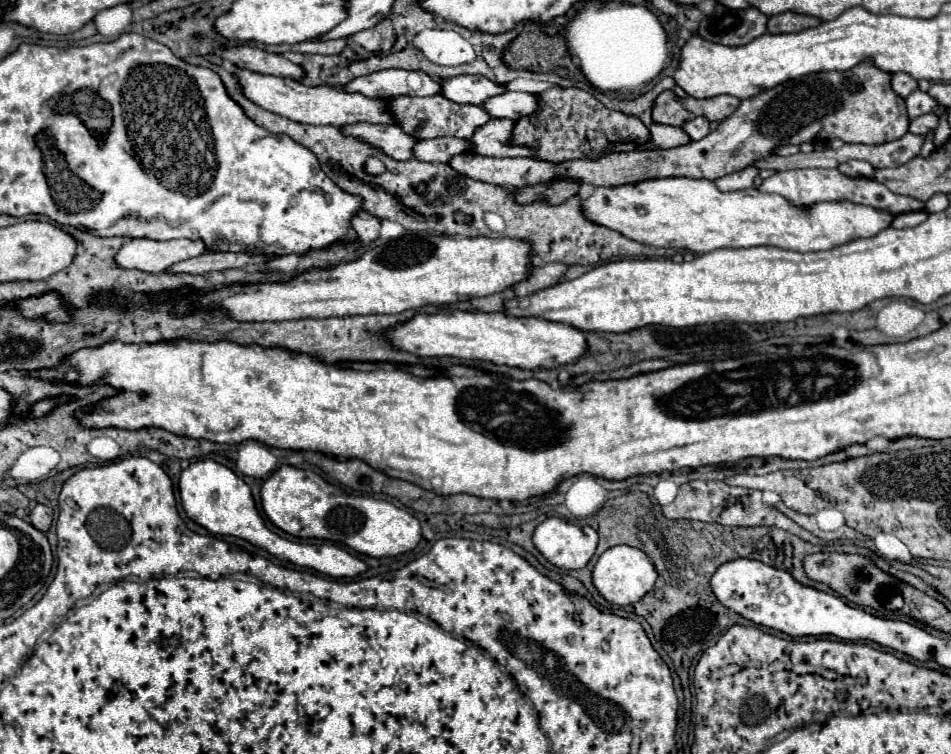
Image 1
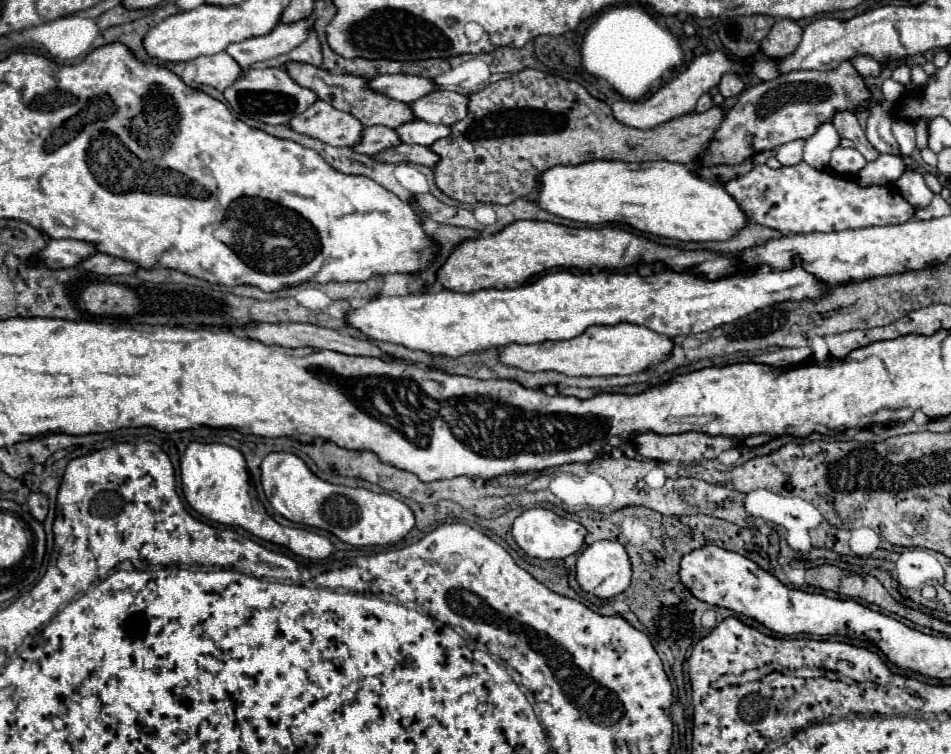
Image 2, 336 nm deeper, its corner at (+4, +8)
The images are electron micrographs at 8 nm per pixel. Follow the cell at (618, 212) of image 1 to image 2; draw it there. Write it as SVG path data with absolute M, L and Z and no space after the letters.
M582 163L580 167L552 167L542 177L540 207L548 213L582 223L624 223L636 231L674 241L728 241L752 219L724 185L692 173L682 163Z

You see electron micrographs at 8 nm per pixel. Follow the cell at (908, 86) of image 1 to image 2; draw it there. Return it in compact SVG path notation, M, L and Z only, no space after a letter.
M866 55L856 57L852 59L852 65L858 69L862 77L880 77L882 75L882 65L872 57L866 57Z

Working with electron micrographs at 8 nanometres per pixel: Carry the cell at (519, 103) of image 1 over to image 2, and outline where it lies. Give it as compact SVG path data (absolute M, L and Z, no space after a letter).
M438 89L426 95L424 99L410 103L410 107L412 111L416 111L416 119L428 121L428 123L454 125L456 121L468 115L468 101L470 101L468 95Z

